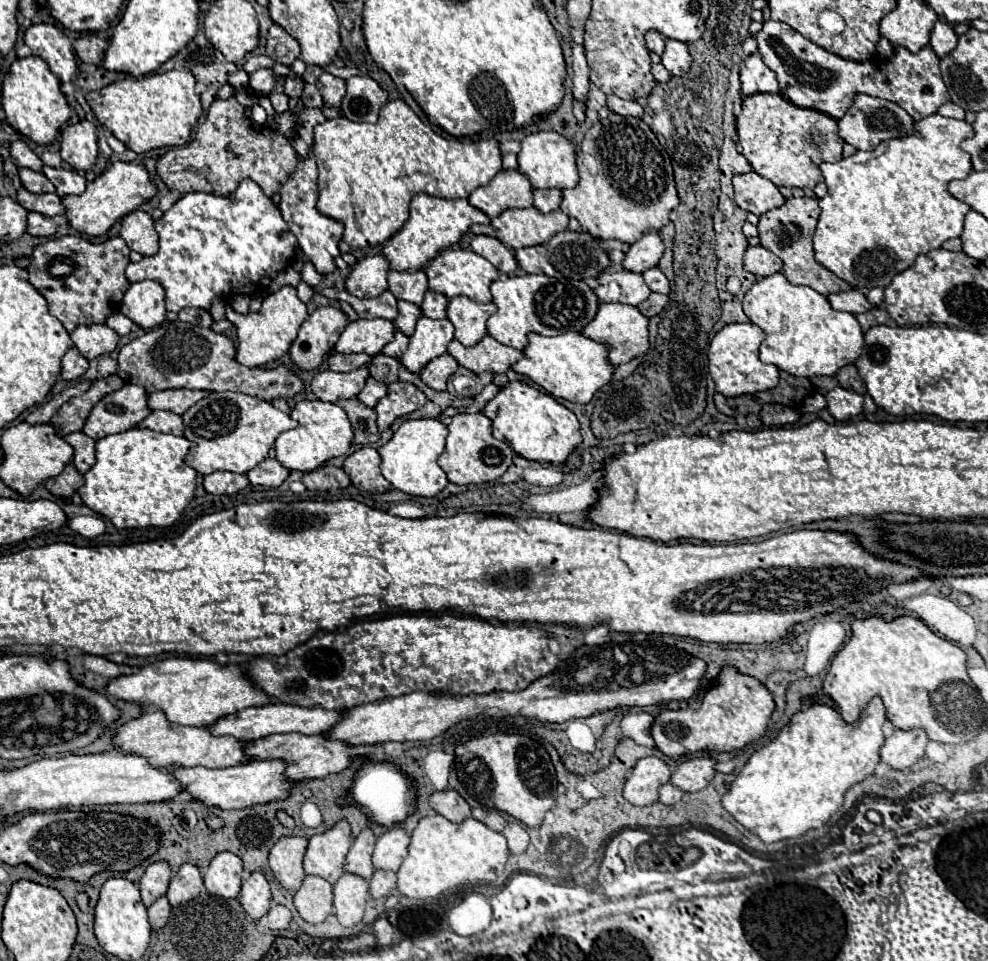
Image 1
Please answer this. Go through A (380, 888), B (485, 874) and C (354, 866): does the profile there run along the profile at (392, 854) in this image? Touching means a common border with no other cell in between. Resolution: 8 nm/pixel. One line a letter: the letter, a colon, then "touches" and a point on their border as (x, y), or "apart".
A: touches (381, 869)
B: touches (405, 854)
C: touches (372, 853)

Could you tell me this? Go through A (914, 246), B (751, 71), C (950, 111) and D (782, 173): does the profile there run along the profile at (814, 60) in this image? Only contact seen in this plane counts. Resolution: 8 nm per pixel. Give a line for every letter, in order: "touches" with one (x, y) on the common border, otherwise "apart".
A: touches (925, 116)
B: touches (770, 70)
C: touches (941, 105)
D: touches (807, 108)

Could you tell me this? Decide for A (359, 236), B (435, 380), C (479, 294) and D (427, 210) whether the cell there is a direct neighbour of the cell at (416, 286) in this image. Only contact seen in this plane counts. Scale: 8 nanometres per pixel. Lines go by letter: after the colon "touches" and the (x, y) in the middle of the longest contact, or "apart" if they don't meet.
A: apart
B: apart
C: touches (426, 279)
D: touches (406, 271)

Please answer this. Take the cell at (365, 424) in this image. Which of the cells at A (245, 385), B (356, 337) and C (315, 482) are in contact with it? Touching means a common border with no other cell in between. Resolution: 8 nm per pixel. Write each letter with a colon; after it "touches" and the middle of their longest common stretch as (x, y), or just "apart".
A: apart
B: apart
C: apart

